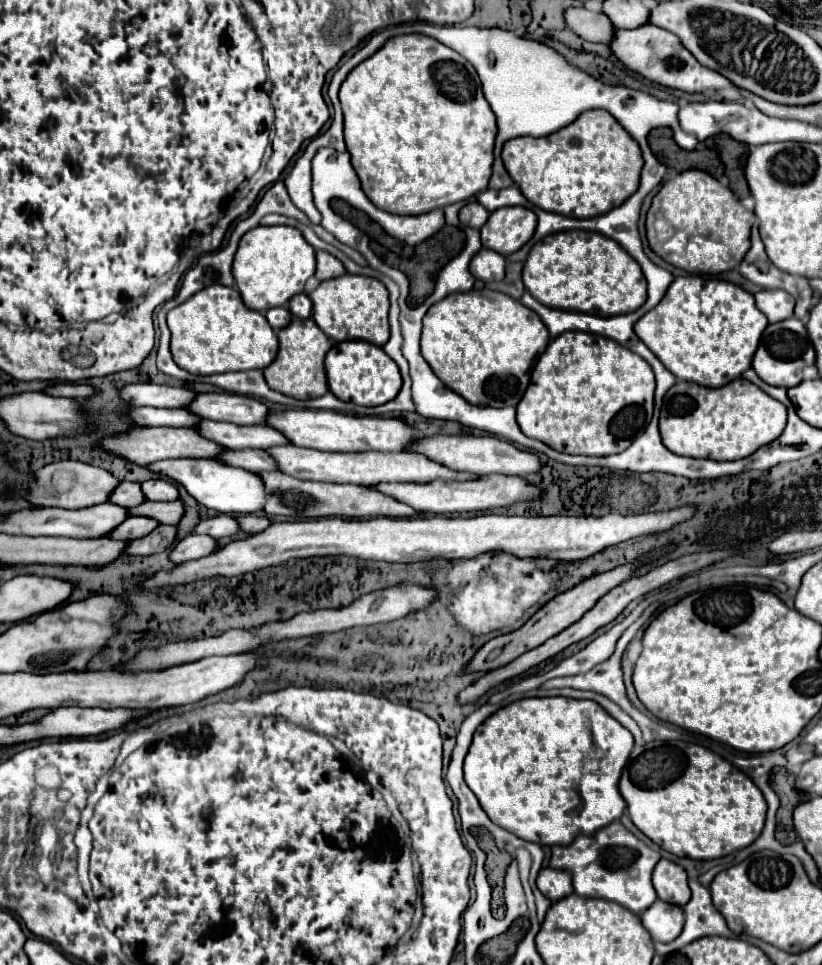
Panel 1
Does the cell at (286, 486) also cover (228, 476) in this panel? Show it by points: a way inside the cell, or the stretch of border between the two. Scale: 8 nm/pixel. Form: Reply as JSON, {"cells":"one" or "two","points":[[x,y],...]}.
{"cells":"two","points":[[261,474],[267,491],[267,501],[266,506],[264,507],[264,513]]}

